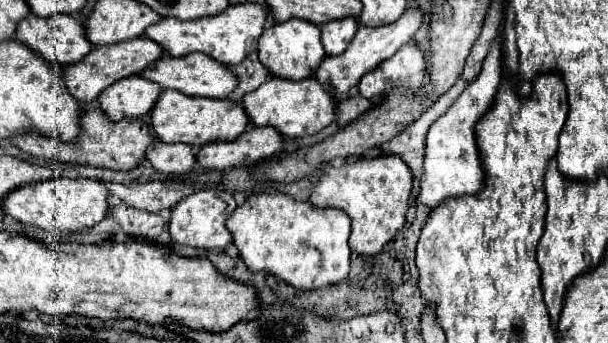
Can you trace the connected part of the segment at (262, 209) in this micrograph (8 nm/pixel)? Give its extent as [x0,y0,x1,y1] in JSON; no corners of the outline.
[226,192,350,292]

